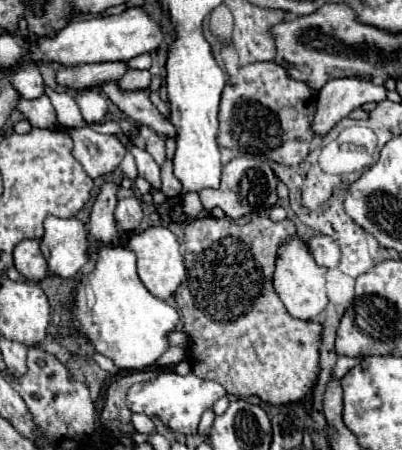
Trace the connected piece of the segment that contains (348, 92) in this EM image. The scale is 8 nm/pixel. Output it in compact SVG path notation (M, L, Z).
M333 78L319 90L319 106L313 122L313 130L325 136L341 118L365 102L385 100L385 86L377 86L363 78Z

